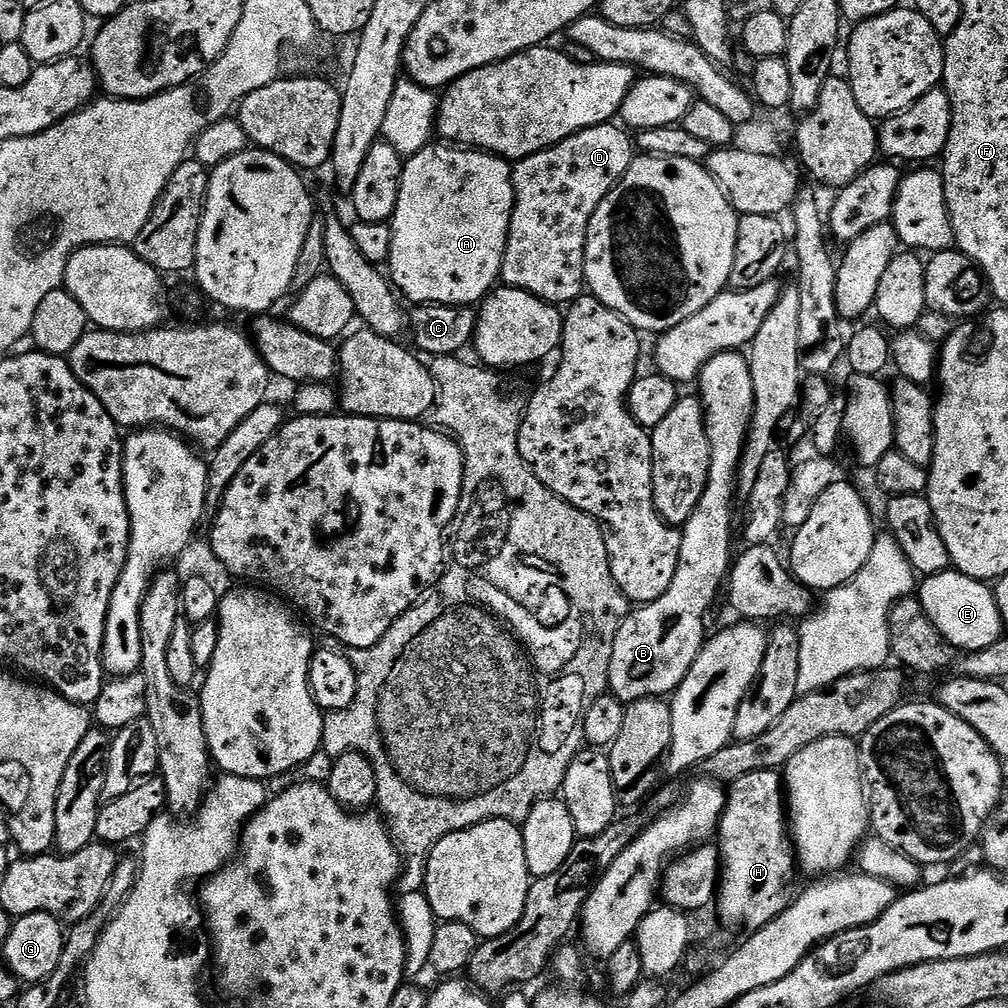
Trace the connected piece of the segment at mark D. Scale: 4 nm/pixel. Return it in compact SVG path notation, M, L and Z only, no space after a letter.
M616 122L590 126L546 150L530 154L524 160L515 161L512 169L512 185L516 197L508 227L504 261L500 267L500 280L507 287L526 290L547 304L557 306L567 306L582 295L586 288L584 251L594 210L598 210L602 198L610 194L610 190L624 177L626 170L630 170L634 159L634 140L627 134L629 135Z

